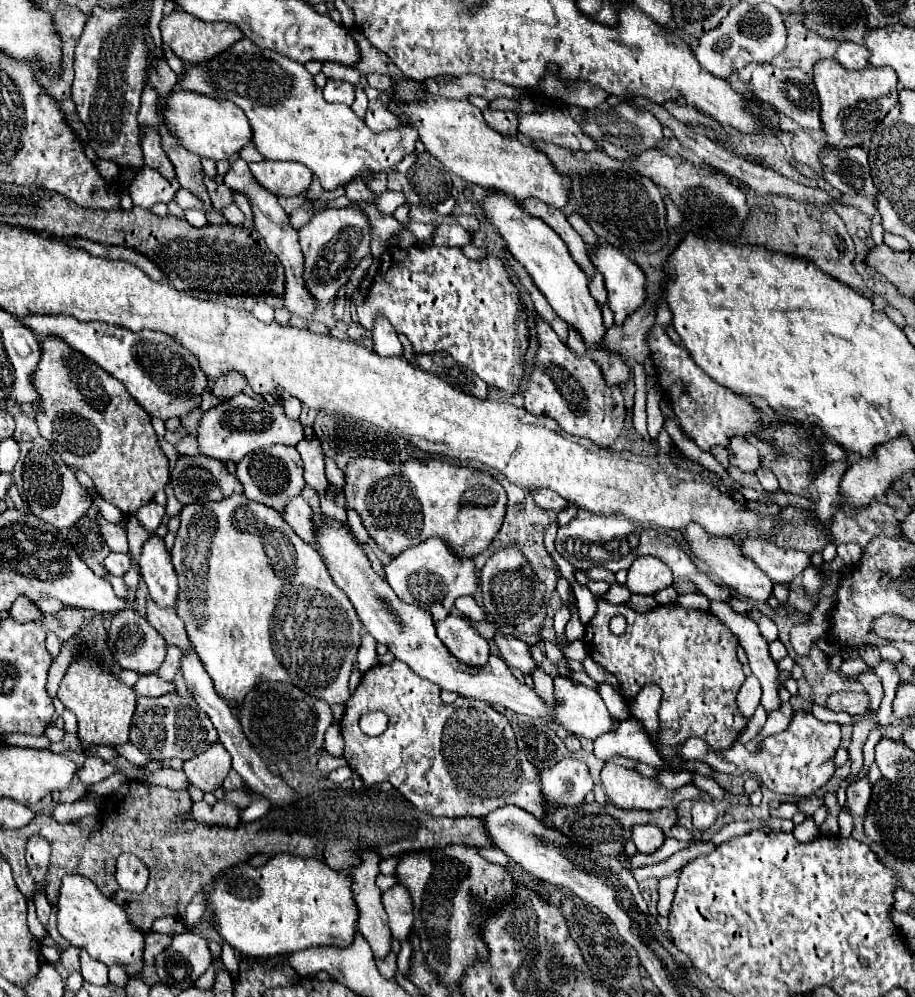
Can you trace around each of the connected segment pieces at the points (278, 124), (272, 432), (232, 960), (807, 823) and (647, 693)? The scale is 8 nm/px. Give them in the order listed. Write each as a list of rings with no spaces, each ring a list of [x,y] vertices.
[[[242,38],[232,48],[224,50],[222,54],[200,62],[200,64],[184,64],[182,76],[178,76],[178,88],[206,94],[208,98],[224,98],[232,100],[236,106],[240,106],[250,122],[252,128],[252,144],[256,150],[264,156],[264,160],[292,160],[300,162],[306,168],[310,168],[320,184],[326,190],[334,190],[338,186],[348,184],[354,176],[372,176],[376,172],[390,172],[394,166],[414,152],[414,144],[418,140],[418,134],[410,130],[408,126],[400,126],[386,132],[372,132],[346,104],[330,104],[322,96],[322,88],[316,88],[314,78],[306,72],[306,68],[298,62],[292,62],[290,58],[262,50],[254,46],[248,38]]]
[[[238,394],[226,400],[226,404],[202,412],[202,418],[196,426],[196,442],[200,456],[216,458],[222,462],[234,462],[234,464],[240,462],[252,450],[262,450],[274,444],[296,446],[302,438],[304,438],[304,430],[300,422],[286,418],[282,402],[268,404],[266,400],[250,398],[246,394]]]
[[[222,940],[222,962],[224,966],[228,968],[230,974],[234,974],[238,970],[238,958],[236,958],[236,950],[232,950],[232,946],[228,946],[224,940]]]
[[[808,816],[802,824],[798,824],[798,826],[794,828],[794,832],[792,832],[792,834],[796,836],[796,840],[798,840],[798,842],[808,844],[808,842],[812,842],[812,840],[816,840],[816,838],[818,838],[818,828],[814,826],[812,818]]]
[[[656,684],[644,686],[642,692],[636,696],[636,702],[630,708],[632,716],[638,718],[644,724],[644,728],[646,728],[648,736],[652,736],[654,744],[658,744],[656,734],[658,734],[658,706],[660,706],[660,696],[662,696],[662,690]]]

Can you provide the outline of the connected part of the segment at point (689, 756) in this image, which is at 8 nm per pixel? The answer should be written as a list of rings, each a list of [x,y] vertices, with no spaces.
[[[796,710],[792,714],[788,728],[780,734],[772,734],[772,736],[764,738],[760,748],[754,752],[748,752],[742,744],[736,744],[730,750],[724,750],[722,754],[716,754],[716,752],[712,754],[712,750],[708,750],[708,746],[702,744],[700,738],[690,738],[680,748],[680,754],[686,760],[706,762],[720,774],[740,776],[744,772],[752,772],[754,778],[772,792],[790,794],[796,798],[808,798],[834,776],[834,770],[836,770],[834,754],[840,748],[840,742],[842,742],[842,726],[840,724],[820,722],[810,712]]]

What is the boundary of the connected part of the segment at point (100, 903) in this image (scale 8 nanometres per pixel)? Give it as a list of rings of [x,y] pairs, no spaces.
[[[64,876],[60,898],[58,898],[58,932],[62,938],[72,942],[76,948],[86,948],[94,960],[104,962],[106,966],[122,966],[130,976],[142,970],[142,950],[144,950],[144,934],[136,930],[124,910],[106,898],[92,880],[84,876]]]

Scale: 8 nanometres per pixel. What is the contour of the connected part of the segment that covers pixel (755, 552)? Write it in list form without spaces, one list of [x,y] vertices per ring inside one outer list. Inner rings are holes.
[[[748,538],[744,542],[738,540],[738,544],[744,556],[754,560],[760,566],[760,570],[778,584],[792,584],[794,578],[806,566],[810,566],[810,556],[806,552],[782,550],[760,538]]]

